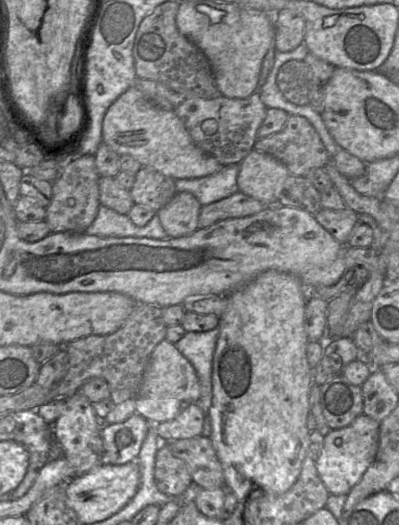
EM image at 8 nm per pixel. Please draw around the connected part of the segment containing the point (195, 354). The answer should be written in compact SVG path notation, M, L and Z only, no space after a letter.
M219 327L204 332L186 331L175 343L176 348L194 366L199 378L201 394L197 404L205 414L203 437L210 437L212 431L209 409L212 404L213 355L219 334Z

